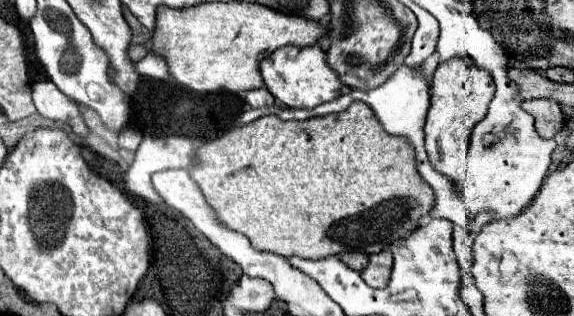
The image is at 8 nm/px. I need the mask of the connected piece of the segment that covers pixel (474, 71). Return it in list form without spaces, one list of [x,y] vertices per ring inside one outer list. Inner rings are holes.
[[[452,58],[440,64],[434,72],[430,110],[424,126],[426,152],[434,170],[450,178],[456,188],[460,188],[460,180],[464,174],[464,156],[468,150],[470,134],[474,126],[486,116],[492,92],[494,92],[494,82],[488,76],[488,72],[480,72],[480,68],[476,68],[474,64],[466,64],[462,58]]]

